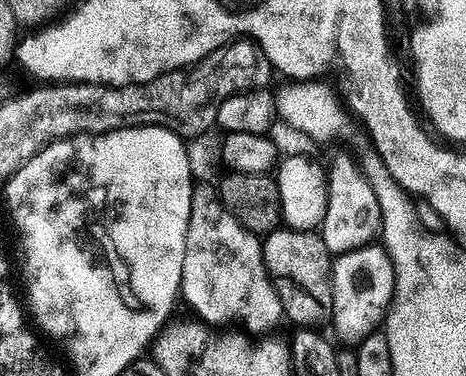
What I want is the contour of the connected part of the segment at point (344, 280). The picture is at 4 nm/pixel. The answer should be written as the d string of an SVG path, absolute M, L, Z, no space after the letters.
M371 244L361 246L337 255L330 267L332 276L332 327L333 337L342 344L359 344L366 337L377 331L386 321L386 311L390 309L390 301L394 298L394 265L388 256L385 246Z

